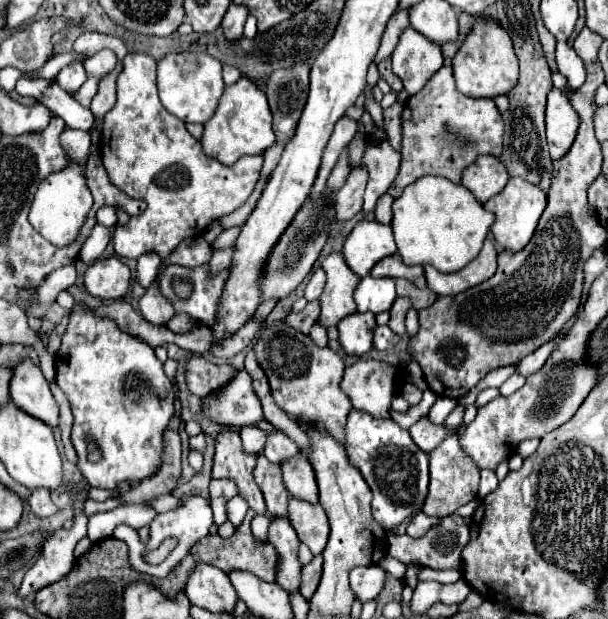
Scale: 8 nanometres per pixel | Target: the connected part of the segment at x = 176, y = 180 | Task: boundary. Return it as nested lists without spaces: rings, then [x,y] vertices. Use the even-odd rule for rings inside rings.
[[[131,52],[123,58],[123,70],[117,76],[117,104],[105,114],[99,150],[109,180],[127,196],[147,202],[147,210],[139,218],[131,218],[125,226],[117,226],[113,232],[115,252],[121,258],[131,260],[149,252],[155,252],[161,260],[165,260],[185,238],[199,236],[207,224],[237,210],[251,196],[263,164],[263,156],[243,156],[231,166],[205,156],[201,142],[187,132],[185,122],[171,116],[161,106],[155,86],[155,58],[143,52]]]

